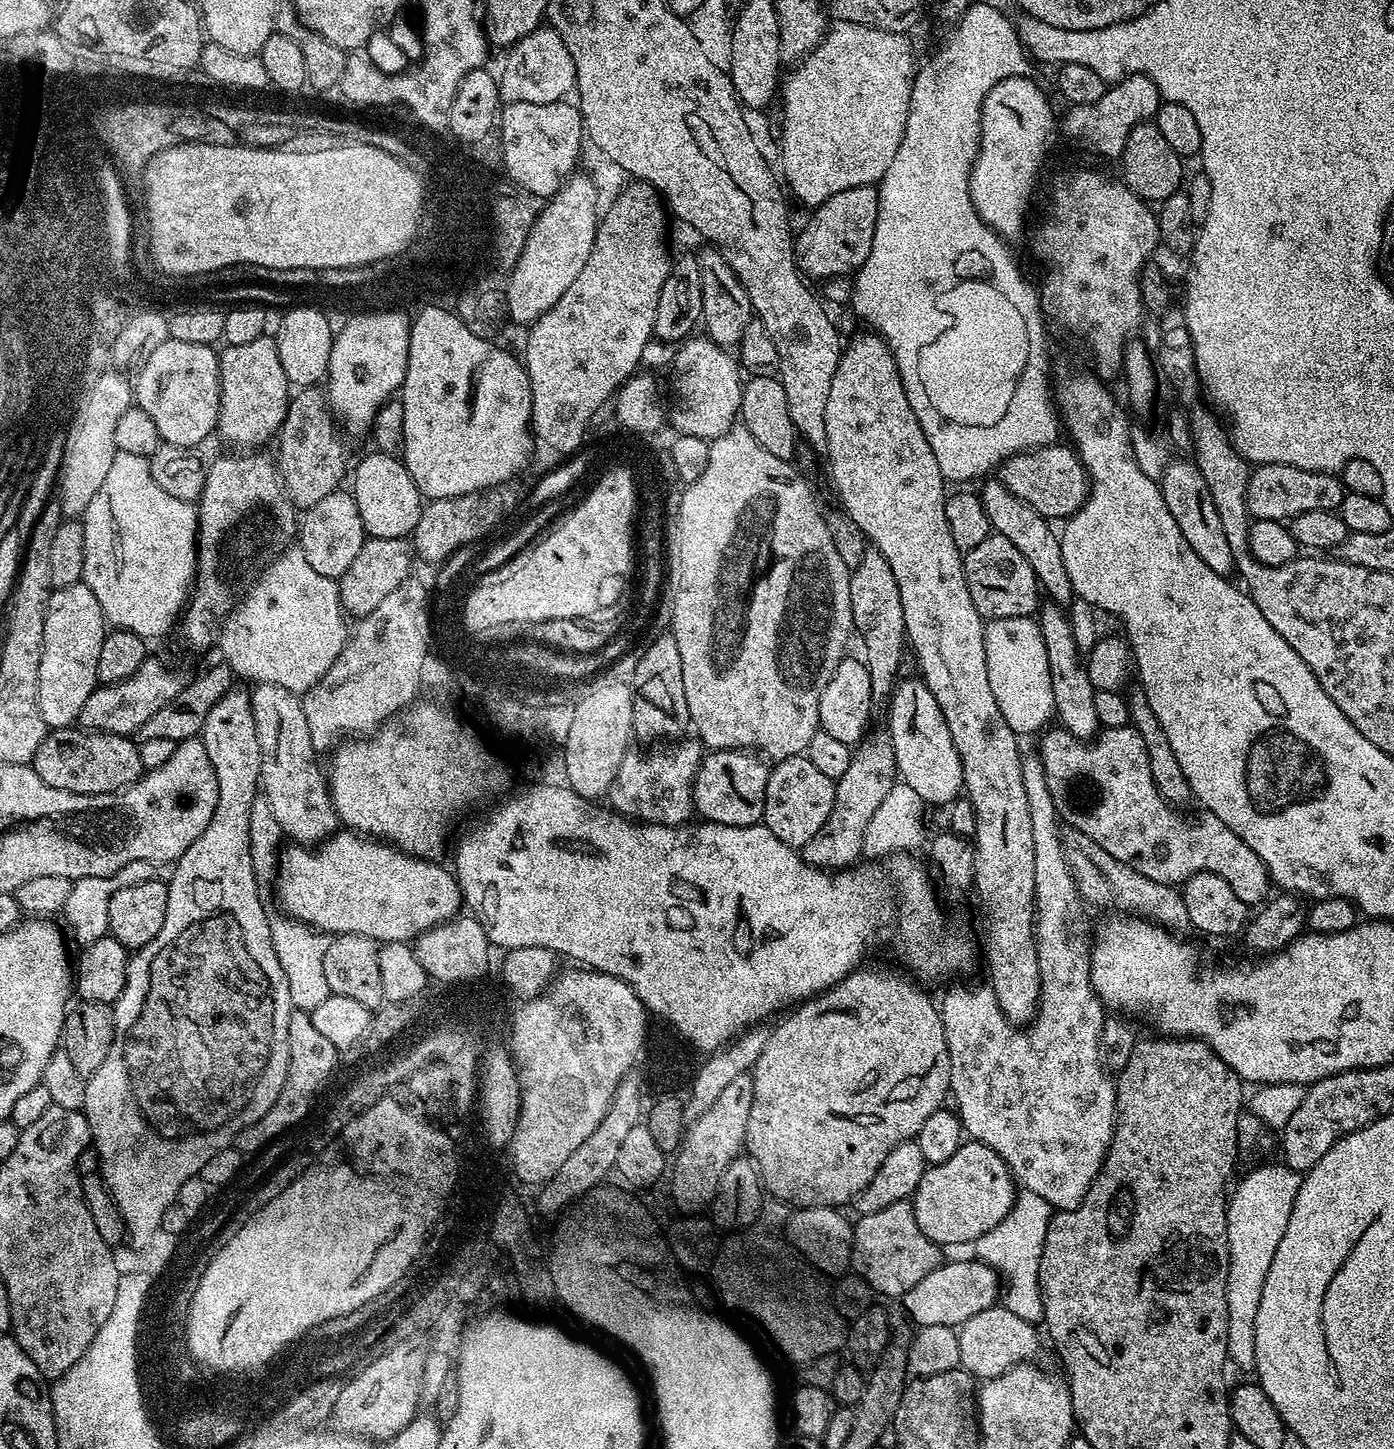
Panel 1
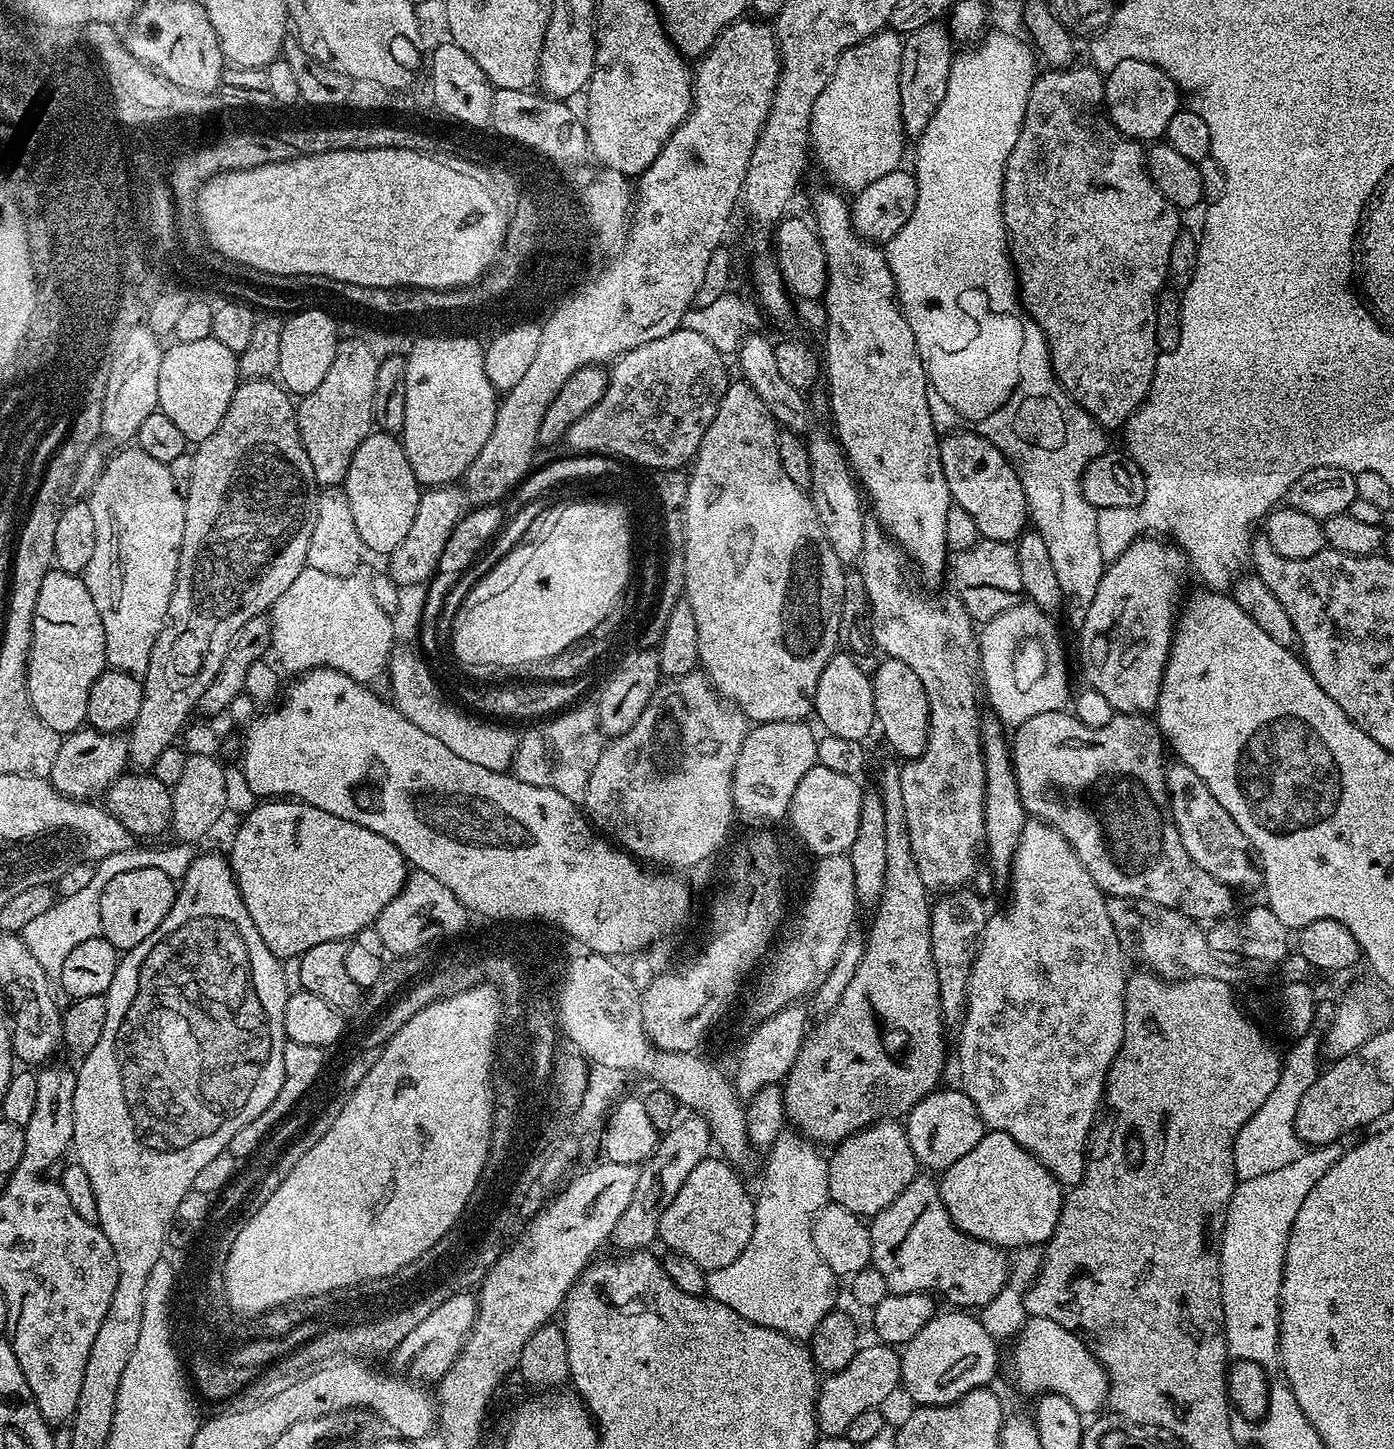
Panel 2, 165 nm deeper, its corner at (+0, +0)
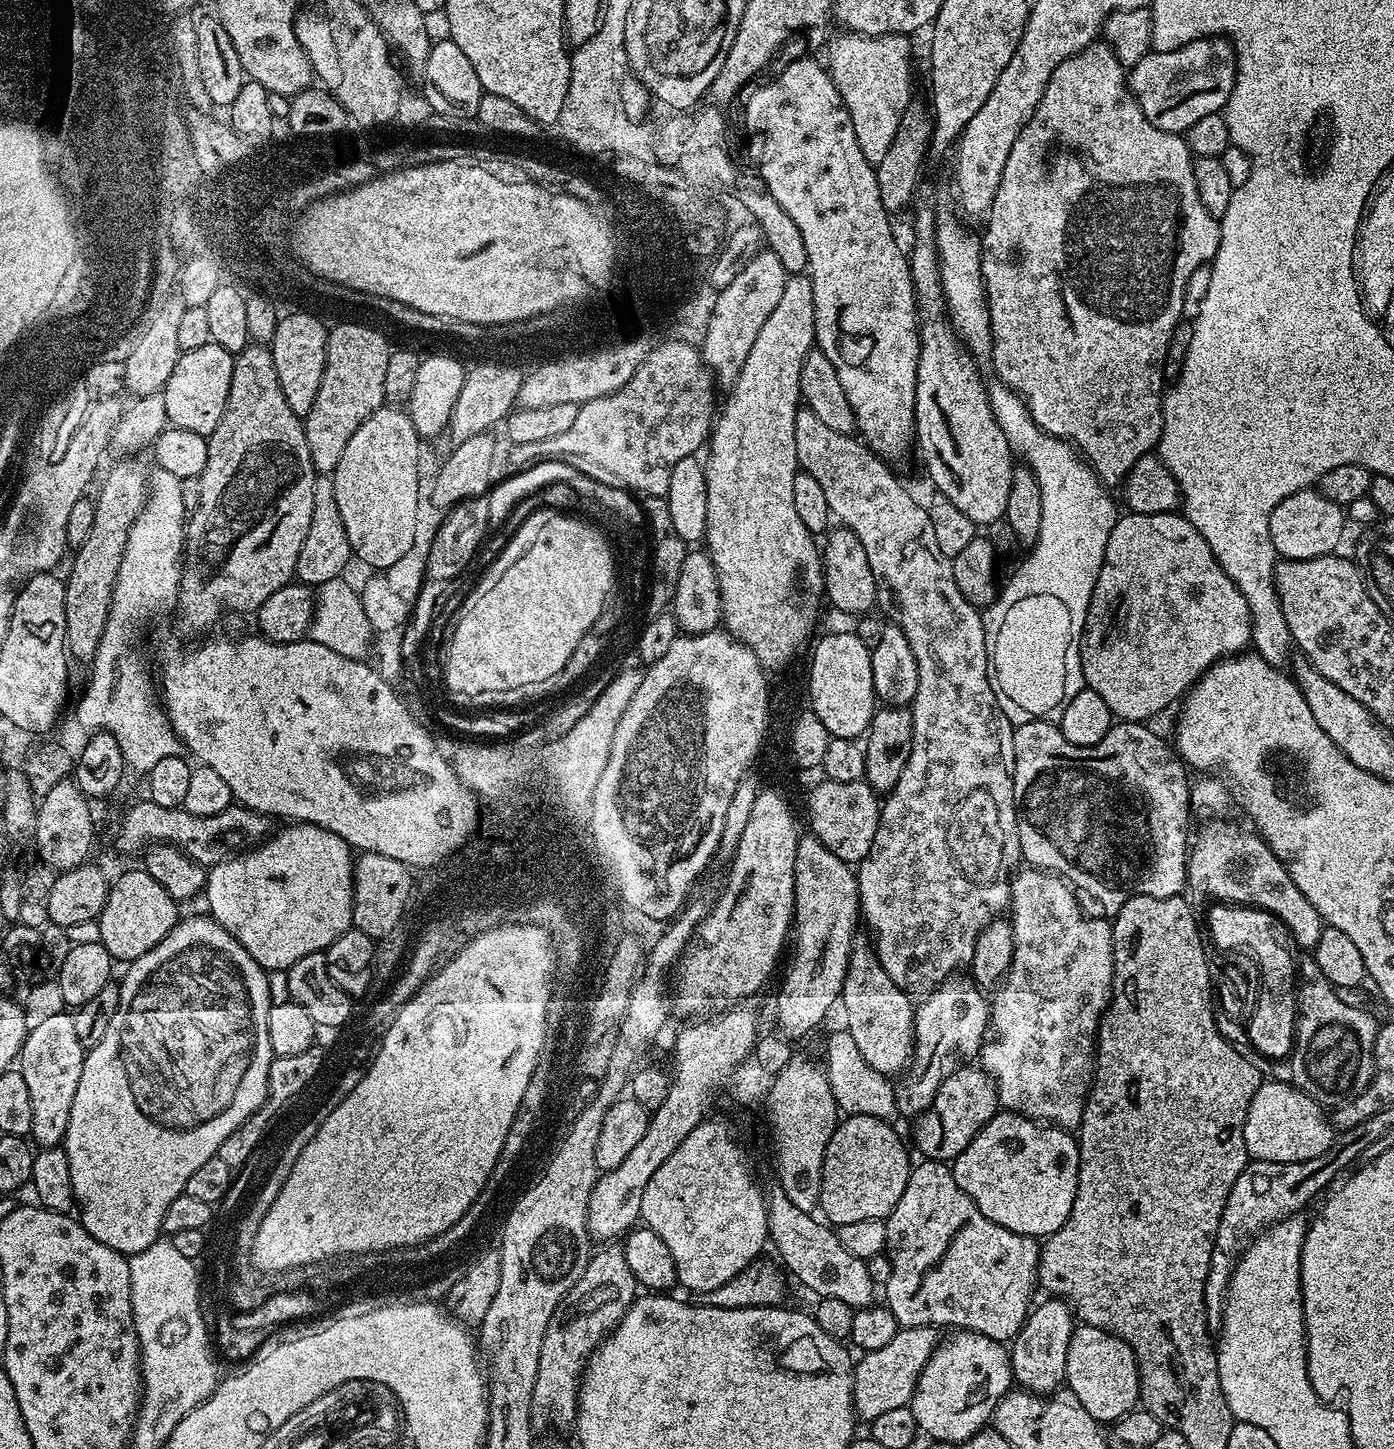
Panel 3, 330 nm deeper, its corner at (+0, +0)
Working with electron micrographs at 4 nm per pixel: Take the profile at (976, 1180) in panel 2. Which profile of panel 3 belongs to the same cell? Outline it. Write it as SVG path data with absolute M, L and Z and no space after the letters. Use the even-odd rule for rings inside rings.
M997 1111L986 1126L951 1161L952 1177L963 1192L971 1198L974 1206L990 1218L990 1222L998 1222L998 1226L1006 1226L1006 1230L1014 1230L1014 1234L1047 1238L1053 1236L1070 1218L1070 1210L1074 1206L1074 1194L1078 1190L1078 1170L1080 1169L1080 1145L1077 1137L1067 1128L1057 1128L1039 1120L1032 1120L1017 1112Z

